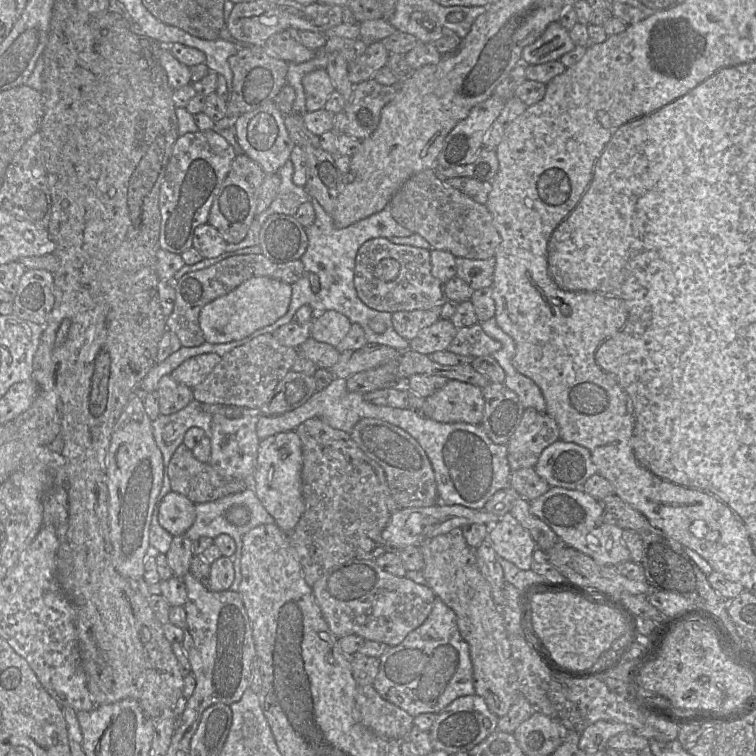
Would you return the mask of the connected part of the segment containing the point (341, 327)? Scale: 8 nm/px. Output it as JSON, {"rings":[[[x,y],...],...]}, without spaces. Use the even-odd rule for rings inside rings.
{"rings":[[[335,310],[314,312],[311,337],[336,347],[347,335],[351,324],[345,315]]]}

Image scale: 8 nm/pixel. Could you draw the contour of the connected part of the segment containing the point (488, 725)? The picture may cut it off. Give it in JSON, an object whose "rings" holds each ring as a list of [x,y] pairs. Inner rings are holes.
{"rings":[[[479,695],[458,697],[437,713],[429,731],[433,748],[445,751],[449,755],[469,751],[497,730],[498,719],[499,717],[488,708],[485,700]]]}

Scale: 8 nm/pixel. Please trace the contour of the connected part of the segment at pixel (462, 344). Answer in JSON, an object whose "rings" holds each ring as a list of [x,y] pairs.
{"rings":[[[479,323],[456,330],[456,334],[447,351],[457,355],[480,357],[492,355],[500,350],[502,344],[488,336]]]}

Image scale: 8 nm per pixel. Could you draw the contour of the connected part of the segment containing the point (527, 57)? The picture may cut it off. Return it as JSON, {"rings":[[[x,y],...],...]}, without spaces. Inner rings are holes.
{"rings":[[[555,21],[547,26],[536,41],[523,48],[521,62],[527,65],[558,60],[562,55],[574,49],[575,46],[568,30],[559,21]]]}

